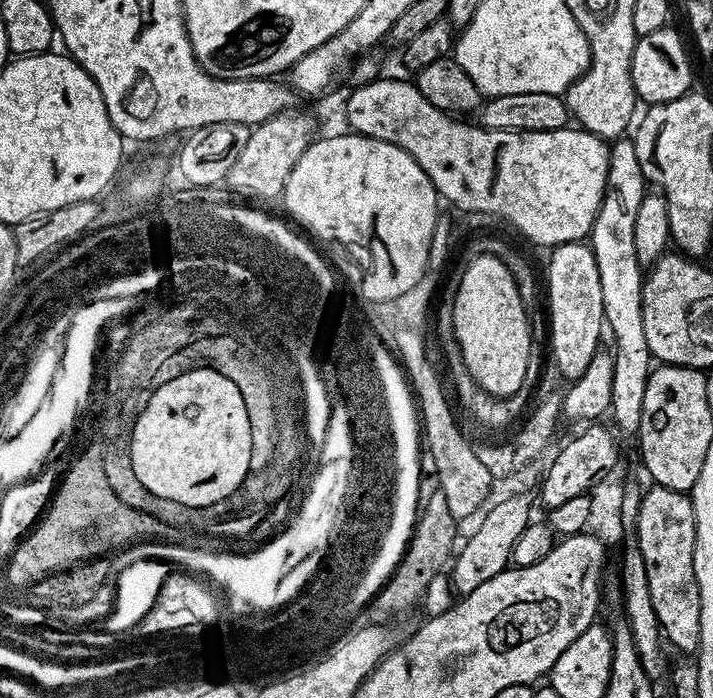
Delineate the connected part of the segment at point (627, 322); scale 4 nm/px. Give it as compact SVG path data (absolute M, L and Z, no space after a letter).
M625 134L611 141L608 157L607 186L603 202L600 203L594 226L588 237L588 244L598 263L599 281L602 285L602 304L605 325L612 332L616 350L613 349L613 384L610 414L614 416L615 427L632 439L639 433L641 426L642 399L645 397L645 386L652 369L652 355L646 343L644 322L644 270L641 266L634 245L634 225L638 216L639 203L646 191L646 181L638 163L637 151L634 150L634 138Z

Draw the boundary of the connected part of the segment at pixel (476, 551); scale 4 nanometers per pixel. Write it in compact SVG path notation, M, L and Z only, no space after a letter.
M519 495L501 502L490 513L479 517L480 525L471 529L470 543L462 549L450 564L450 579L452 587L457 593L467 594L478 590L482 582L490 582L498 573L509 567L514 550L514 542L518 542L518 534L526 530L530 522L529 516L534 509L534 504L527 500L527 495Z

